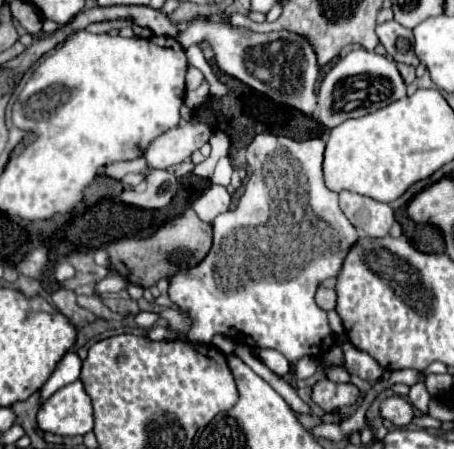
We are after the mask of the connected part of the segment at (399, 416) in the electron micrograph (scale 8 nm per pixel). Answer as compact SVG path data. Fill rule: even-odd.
M401 396L385 398L381 402L379 410L381 410L381 418L393 422L397 428L403 428L403 426L411 424L411 420L413 420L413 406Z

